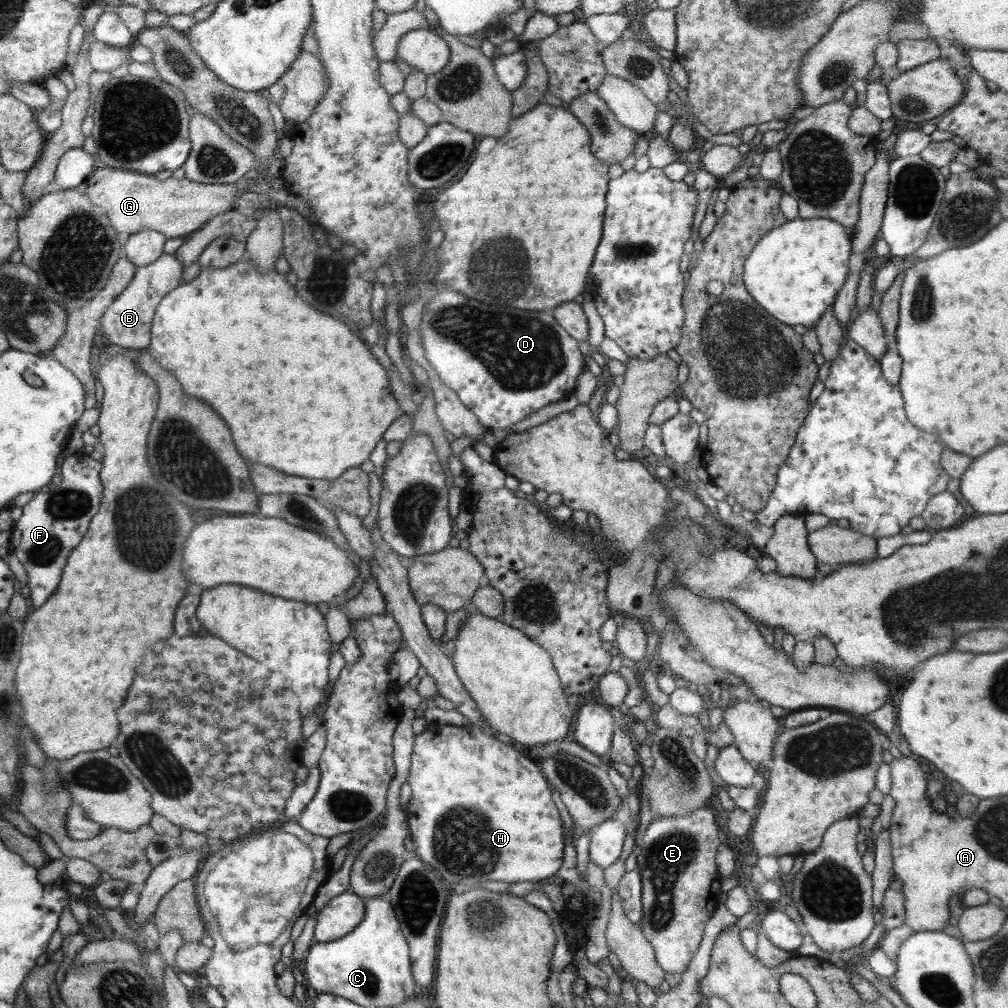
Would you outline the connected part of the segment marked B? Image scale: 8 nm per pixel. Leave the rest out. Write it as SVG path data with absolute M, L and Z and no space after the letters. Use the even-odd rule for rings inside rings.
M163 253L154 262L137 267L136 274L130 284L118 295L117 300L104 311L97 329L100 329L100 332L111 344L132 350L146 349L152 338L151 324L156 307L162 297L180 284L183 267L184 264L177 259L175 253L171 255Z

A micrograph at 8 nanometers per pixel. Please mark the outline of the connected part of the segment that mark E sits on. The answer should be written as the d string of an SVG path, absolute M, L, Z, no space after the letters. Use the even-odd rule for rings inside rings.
M710 806L695 808L682 816L653 818L642 833L642 849L637 854L636 869L641 876L643 917L638 925L653 946L656 962L665 973L682 974L686 971L702 942L706 923L719 905L722 876L717 867L716 855L721 842L714 818Z

